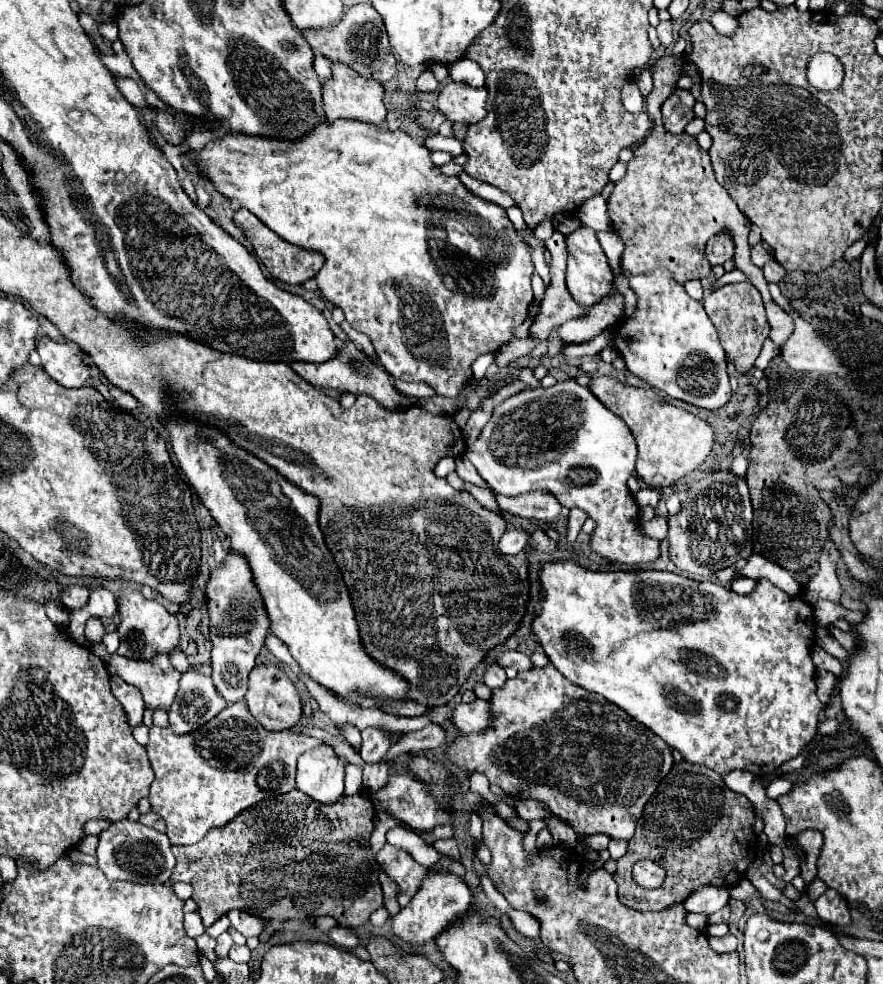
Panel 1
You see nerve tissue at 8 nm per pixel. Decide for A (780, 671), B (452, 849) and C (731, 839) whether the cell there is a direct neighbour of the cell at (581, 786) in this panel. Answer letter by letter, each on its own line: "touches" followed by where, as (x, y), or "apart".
A: touches (635, 719)
B: apart
C: touches (648, 799)

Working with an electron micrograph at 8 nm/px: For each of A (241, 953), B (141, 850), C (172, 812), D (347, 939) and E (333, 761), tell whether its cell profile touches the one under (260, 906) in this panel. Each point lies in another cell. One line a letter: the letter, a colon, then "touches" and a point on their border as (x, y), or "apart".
A: apart
B: touches (174, 862)
C: touches (232, 819)
D: touches (345, 926)
E: touches (315, 800)

